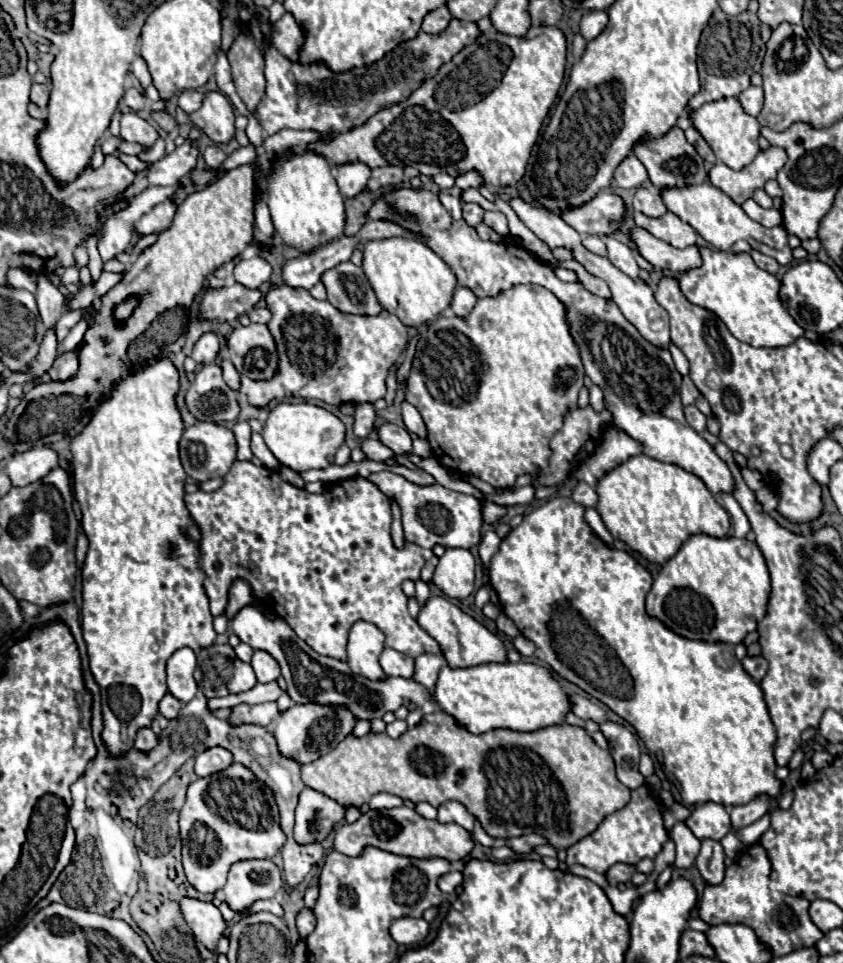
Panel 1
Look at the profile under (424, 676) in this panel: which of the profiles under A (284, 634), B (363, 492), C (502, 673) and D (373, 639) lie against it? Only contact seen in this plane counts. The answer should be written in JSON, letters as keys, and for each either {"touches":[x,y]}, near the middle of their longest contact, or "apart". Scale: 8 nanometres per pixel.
{"A":{"touches":[420,684]},"B":{"touches":[429,653]},"C":{"touches":[437,676]},"D":"apart"}

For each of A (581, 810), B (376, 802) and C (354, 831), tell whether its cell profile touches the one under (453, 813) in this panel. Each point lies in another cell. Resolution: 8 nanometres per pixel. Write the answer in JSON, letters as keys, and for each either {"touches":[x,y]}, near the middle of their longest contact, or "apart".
{"A":{"touches":[460,803]},"B":"apart","C":{"touches":[454,823]}}

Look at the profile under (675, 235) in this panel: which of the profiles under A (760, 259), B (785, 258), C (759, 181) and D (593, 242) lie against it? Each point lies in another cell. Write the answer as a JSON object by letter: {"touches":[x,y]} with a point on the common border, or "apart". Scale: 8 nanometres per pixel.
{"A":"apart","B":{"touches":[683,221]},"C":"apart","D":"apart"}

